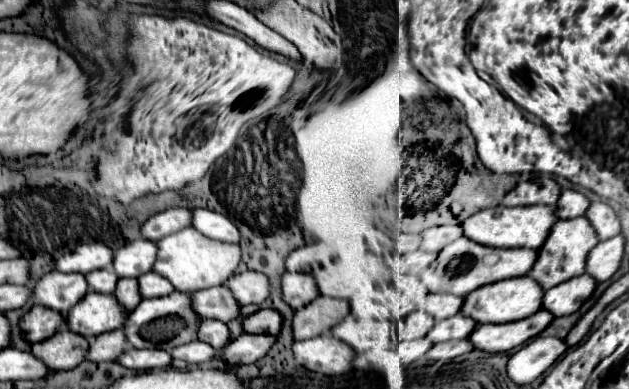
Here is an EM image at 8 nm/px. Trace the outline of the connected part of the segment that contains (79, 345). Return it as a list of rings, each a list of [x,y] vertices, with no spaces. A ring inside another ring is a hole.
[[[61,328],[57,336],[33,344],[31,352],[53,370],[73,370],[85,360],[87,350],[89,340],[85,336],[77,336],[77,332],[69,332],[69,328]]]

